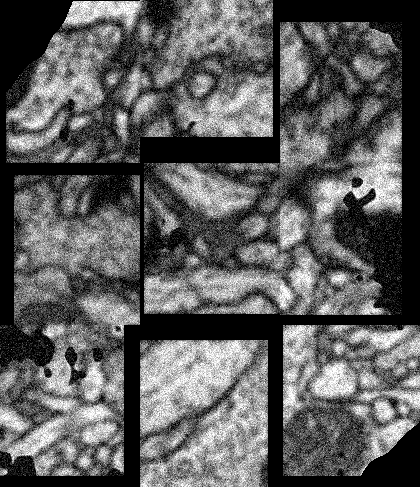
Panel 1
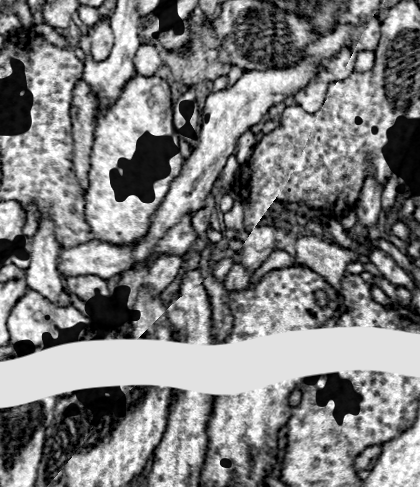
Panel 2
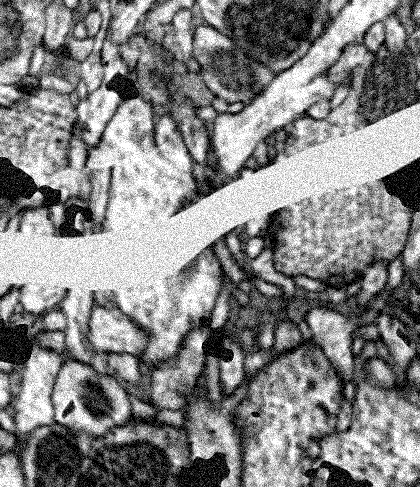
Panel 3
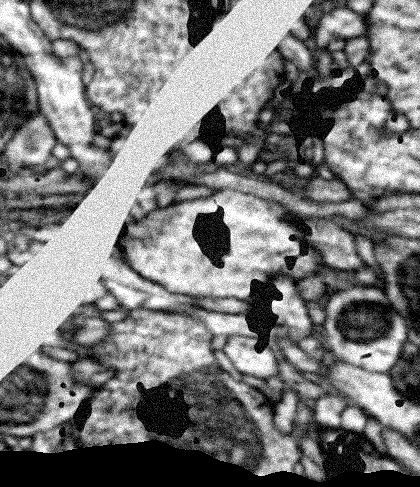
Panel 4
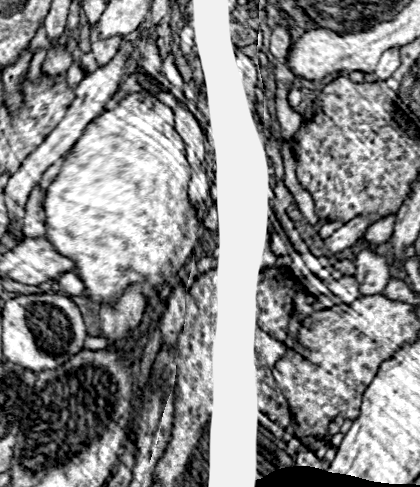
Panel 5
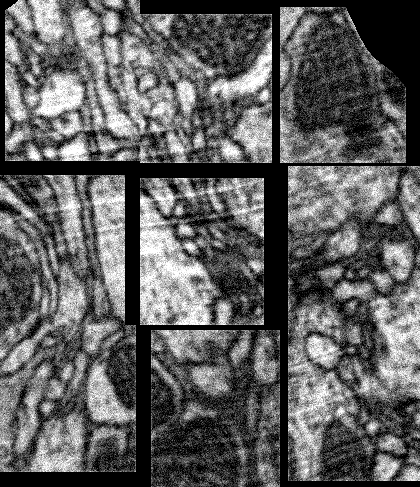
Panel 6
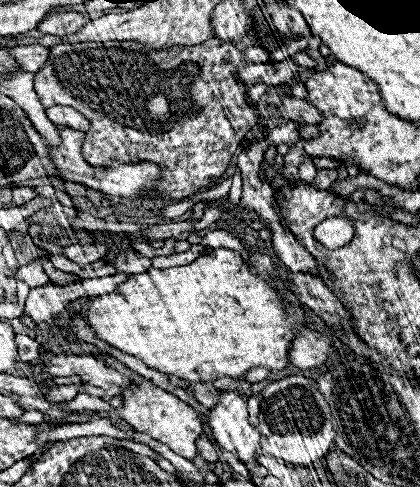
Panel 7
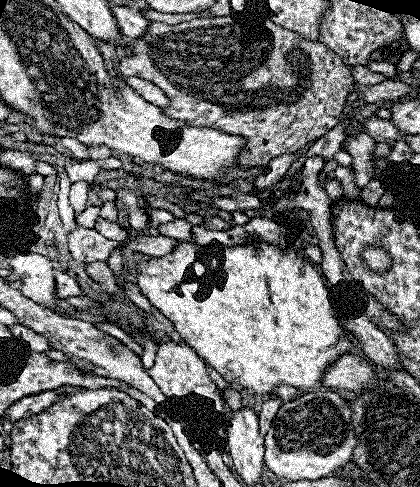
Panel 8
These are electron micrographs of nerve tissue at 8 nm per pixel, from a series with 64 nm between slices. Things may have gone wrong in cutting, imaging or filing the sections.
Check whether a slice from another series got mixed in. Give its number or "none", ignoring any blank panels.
none

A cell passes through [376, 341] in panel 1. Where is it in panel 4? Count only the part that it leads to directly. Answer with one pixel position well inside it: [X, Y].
[375, 391]

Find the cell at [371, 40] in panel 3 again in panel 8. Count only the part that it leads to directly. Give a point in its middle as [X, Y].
[132, 23]

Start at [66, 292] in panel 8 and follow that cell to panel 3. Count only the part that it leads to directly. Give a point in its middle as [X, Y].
[93, 73]

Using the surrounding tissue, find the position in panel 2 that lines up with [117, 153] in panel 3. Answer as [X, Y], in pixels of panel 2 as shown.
[131, 134]

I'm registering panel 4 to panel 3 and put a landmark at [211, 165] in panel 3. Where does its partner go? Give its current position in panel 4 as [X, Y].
[163, 186]

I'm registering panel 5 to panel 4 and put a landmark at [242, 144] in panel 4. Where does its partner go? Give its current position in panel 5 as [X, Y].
[278, 185]

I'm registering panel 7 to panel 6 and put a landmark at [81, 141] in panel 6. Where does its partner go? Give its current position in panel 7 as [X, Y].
[42, 347]

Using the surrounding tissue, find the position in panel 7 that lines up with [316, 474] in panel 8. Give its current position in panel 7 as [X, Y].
[311, 457]

